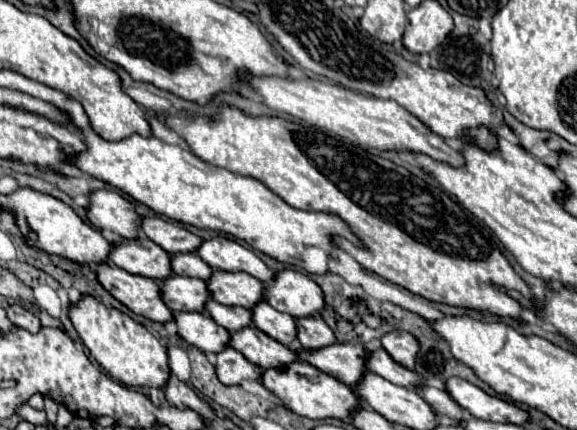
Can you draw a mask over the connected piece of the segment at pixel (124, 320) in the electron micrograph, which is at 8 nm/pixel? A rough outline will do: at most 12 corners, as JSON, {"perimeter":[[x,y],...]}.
{"perimeter":[[83,295],[69,319],[97,363],[129,387],[163,387],[167,347]]}

